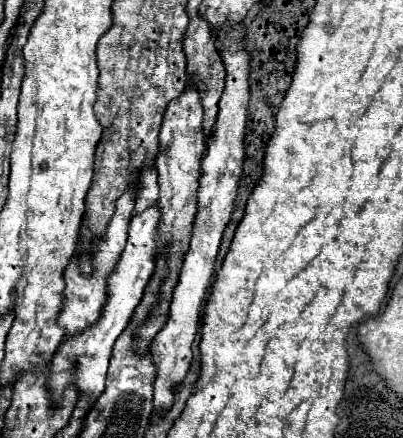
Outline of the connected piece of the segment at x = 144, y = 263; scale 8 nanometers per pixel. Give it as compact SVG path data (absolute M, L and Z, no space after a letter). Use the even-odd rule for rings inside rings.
M150 206L148 210L144 210L142 214L136 214L132 218L126 248L120 254L118 264L114 266L114 270L108 276L108 286L106 286L108 298L100 312L98 322L94 326L88 326L86 332L70 338L70 342L64 342L52 358L50 386L54 386L54 394L62 394L62 390L66 390L66 386L70 386L70 382L74 382L74 386L78 386L80 398L88 398L90 404L94 404L98 400L98 396L102 394L104 384L106 384L108 360L112 356L112 346L114 346L116 338L122 334L122 330L126 328L126 322L130 322L130 314L134 314L134 306L138 306L138 302L142 300L146 282L150 282L150 278L154 274L154 248L156 248L156 236L158 236L156 234L158 222L160 222L160 210L156 206ZM74 362L78 362L78 370L70 370L70 366L74 366Z

